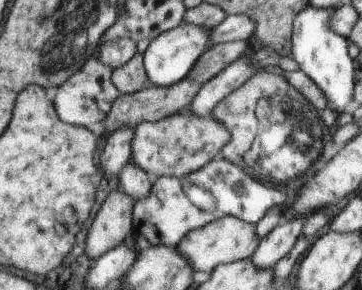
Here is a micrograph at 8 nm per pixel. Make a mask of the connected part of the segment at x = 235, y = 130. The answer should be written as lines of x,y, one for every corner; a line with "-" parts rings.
260,69
238,89
227,94
211,110
212,118
228,126
231,138
223,146
222,158
236,166
283,182
303,173
319,158
322,139
319,112
287,81
283,72

